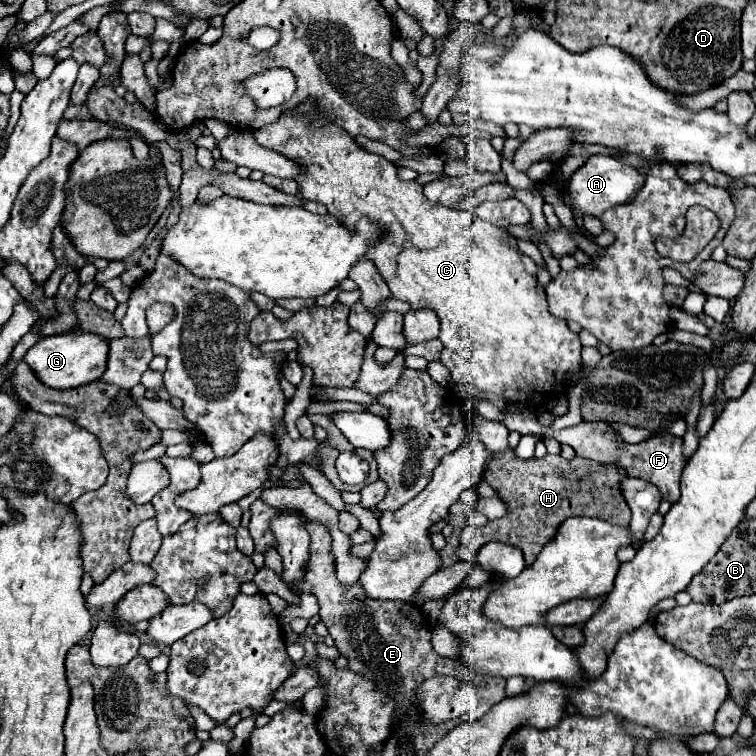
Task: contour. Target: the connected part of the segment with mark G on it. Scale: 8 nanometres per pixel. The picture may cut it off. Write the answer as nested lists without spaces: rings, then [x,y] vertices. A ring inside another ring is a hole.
[[[76,330],[76,332],[40,338],[40,342],[26,352],[24,362],[28,362],[34,368],[36,376],[40,376],[44,384],[66,390],[66,388],[84,386],[88,382],[98,380],[106,370],[108,348],[110,348],[108,340],[104,340],[102,336],[88,334],[84,330]]]

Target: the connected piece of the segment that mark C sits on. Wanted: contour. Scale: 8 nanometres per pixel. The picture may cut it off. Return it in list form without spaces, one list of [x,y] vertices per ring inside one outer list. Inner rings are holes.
[[[308,98],[306,102],[302,102],[300,106],[296,106],[296,110],[292,112],[286,112],[286,116],[282,116],[278,122],[274,124],[268,124],[266,128],[260,128],[254,132],[254,138],[260,146],[266,146],[266,148],[272,148],[280,154],[284,154],[286,158],[294,160],[298,166],[300,166],[300,174],[296,176],[296,182],[298,182],[298,188],[300,188],[300,194],[306,198],[306,200],[314,200],[314,202],[320,202],[328,208],[328,212],[336,218],[340,218],[350,230],[356,226],[356,222],[360,220],[360,216],[372,216],[372,220],[380,220],[384,224],[390,226],[390,232],[386,236],[380,238],[378,244],[374,244],[374,248],[368,252],[368,258],[376,264],[380,276],[386,280],[386,284],[390,286],[392,290],[392,296],[398,298],[398,300],[404,300],[408,302],[412,308],[430,308],[438,314],[440,318],[440,340],[444,342],[444,350],[442,350],[442,364],[450,370],[454,382],[460,382],[460,384],[474,384],[476,388],[482,388],[482,390],[488,390],[488,392],[494,392],[494,394],[500,394],[506,402],[510,404],[516,404],[516,406],[522,406],[522,408],[530,408],[534,410],[538,406],[538,392],[544,394],[546,390],[552,390],[554,388],[554,380],[556,382],[564,382],[566,380],[566,372],[570,370],[576,370],[576,368],[582,368],[582,360],[580,360],[580,340],[578,340],[578,334],[570,332],[570,328],[566,326],[566,320],[562,318],[556,318],[548,312],[548,304],[546,304],[546,292],[544,288],[538,284],[536,280],[536,264],[518,250],[516,246],[516,240],[512,240],[512,236],[508,236],[502,228],[494,226],[494,224],[488,224],[484,220],[480,220],[474,212],[468,212],[468,210],[462,210],[462,208],[446,208],[446,206],[440,206],[440,204],[434,204],[430,202],[424,192],[422,192],[422,184],[418,184],[416,180],[412,182],[404,182],[398,178],[398,170],[396,166],[386,160],[384,156],[380,154],[374,154],[374,152],[366,152],[362,146],[356,144],[356,140],[340,126],[332,124],[332,122],[326,122],[324,126],[320,128],[312,128],[312,118],[316,116],[316,108],[314,108],[314,102],[312,98]]]

